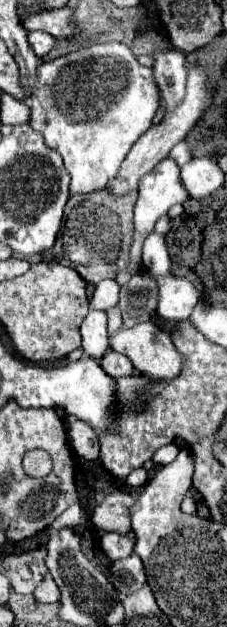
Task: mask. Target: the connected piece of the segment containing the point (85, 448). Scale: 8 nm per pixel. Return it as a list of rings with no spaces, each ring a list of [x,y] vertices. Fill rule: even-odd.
[[[71,416],[69,418],[69,438],[71,438],[71,446],[73,446],[77,456],[81,456],[85,460],[97,460],[99,438],[91,426],[87,426],[79,418]]]

